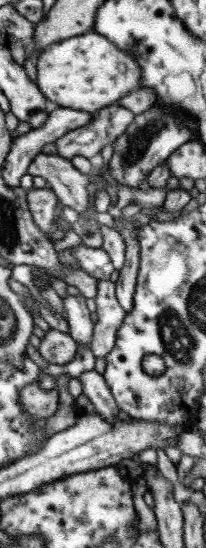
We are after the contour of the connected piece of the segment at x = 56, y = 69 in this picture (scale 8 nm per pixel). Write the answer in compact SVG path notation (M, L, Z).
M93 30L52 43L36 59L38 88L60 107L94 114L140 88L142 69L129 53L118 50L116 44Z

